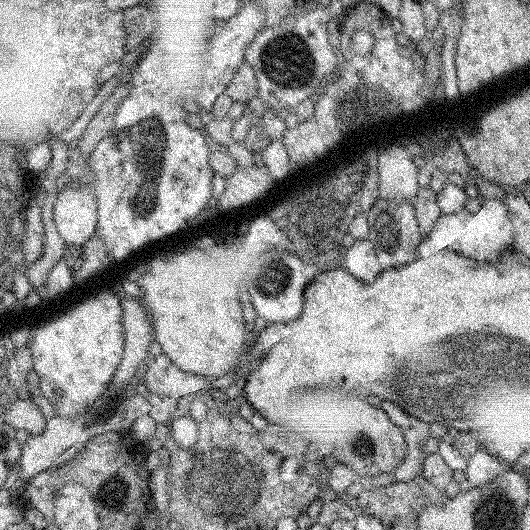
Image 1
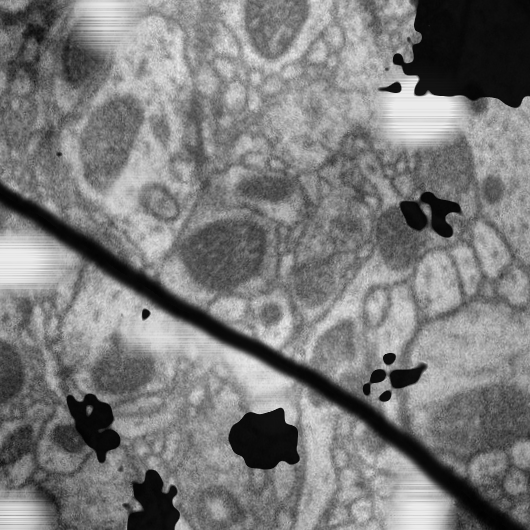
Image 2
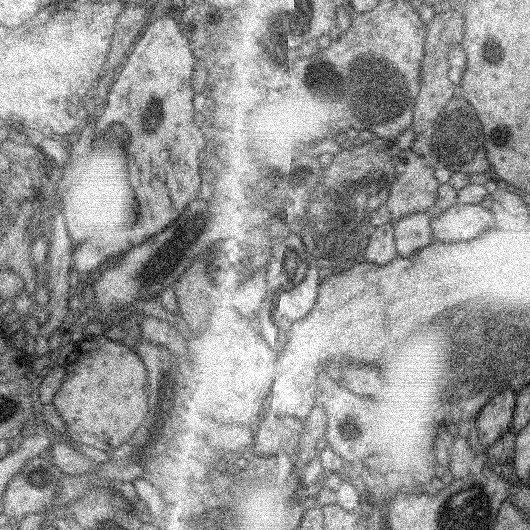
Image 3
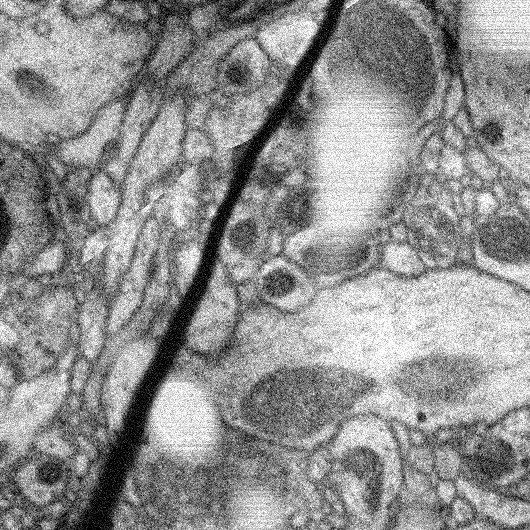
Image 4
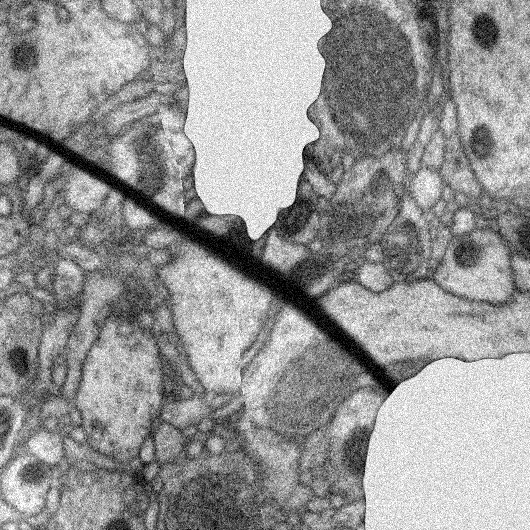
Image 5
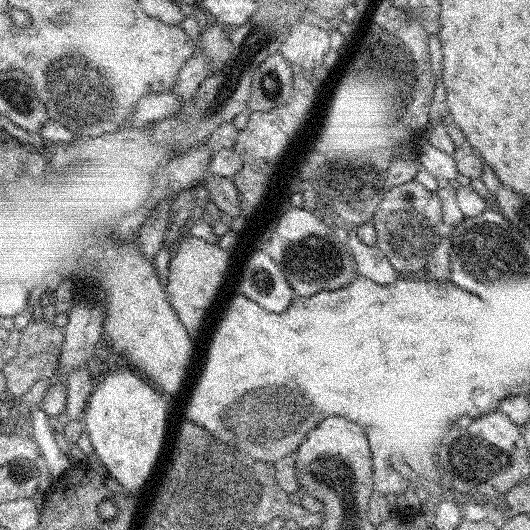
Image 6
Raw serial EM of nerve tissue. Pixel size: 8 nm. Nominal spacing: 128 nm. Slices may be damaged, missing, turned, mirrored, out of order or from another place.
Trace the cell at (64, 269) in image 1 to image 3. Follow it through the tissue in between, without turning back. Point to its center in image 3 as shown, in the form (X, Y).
(62, 256)

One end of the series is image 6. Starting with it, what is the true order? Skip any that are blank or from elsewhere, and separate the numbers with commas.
6, 4, 5, 1, 3, 2

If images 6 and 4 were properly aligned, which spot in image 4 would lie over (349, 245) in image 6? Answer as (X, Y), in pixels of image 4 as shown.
(385, 242)

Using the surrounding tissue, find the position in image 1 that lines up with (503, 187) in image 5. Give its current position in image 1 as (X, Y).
(492, 159)

